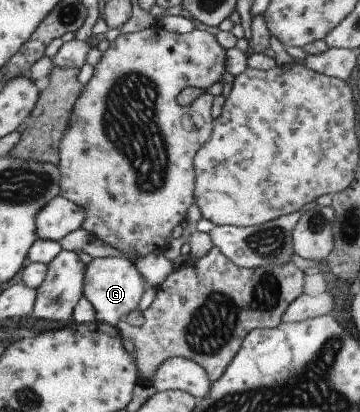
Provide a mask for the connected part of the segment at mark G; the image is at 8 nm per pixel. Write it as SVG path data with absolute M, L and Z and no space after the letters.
M126 256L92 258L85 266L82 294L93 306L95 320L116 327L128 312L132 312L138 306L140 296L147 287L144 278L138 274L133 262Z

